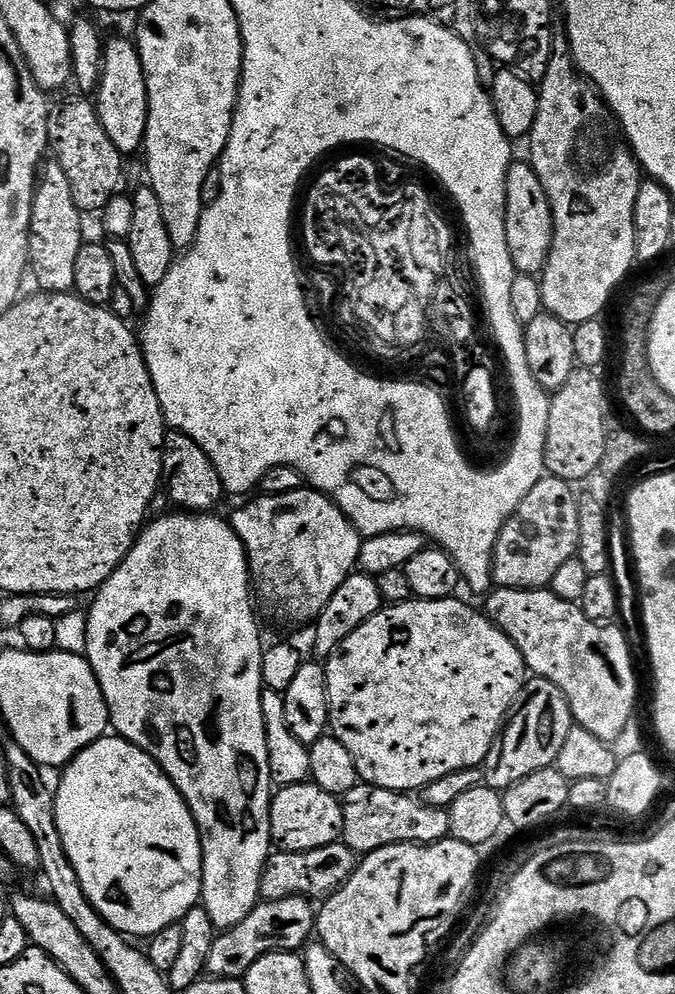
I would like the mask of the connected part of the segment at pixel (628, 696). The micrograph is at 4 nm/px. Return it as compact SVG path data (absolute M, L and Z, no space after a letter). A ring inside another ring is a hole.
M493 587L486 599L488 601L482 605L484 615L515 642L524 663L528 665L529 673L541 680L554 682L554 686L562 690L572 711L573 721L579 727L590 730L594 738L616 742L627 730L632 720L632 711L636 708L636 672L632 669L632 652L628 649L628 640L623 630L617 626L590 622L579 603L564 601L551 590Z

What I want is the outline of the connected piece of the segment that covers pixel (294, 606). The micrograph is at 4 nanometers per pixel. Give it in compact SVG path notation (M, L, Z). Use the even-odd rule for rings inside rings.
M305 486L289 494L262 494L257 497L230 516L232 528L243 542L247 554L257 601L264 603L265 612L278 622L311 623L330 602L345 578L355 571L363 539L345 513L316 489Z

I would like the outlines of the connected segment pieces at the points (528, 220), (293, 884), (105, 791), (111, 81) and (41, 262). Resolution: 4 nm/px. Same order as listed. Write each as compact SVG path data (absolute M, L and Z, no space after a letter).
M513 162L506 174L506 246L510 248L510 258L519 275L539 277L544 271L552 245L552 234L550 200L546 198L546 190L542 190L542 182L538 182L538 174L532 168L531 163Z
M342 842L330 846L318 846L318 850L301 852L273 851L260 879L260 898L281 900L291 896L306 896L313 902L323 901L337 892L352 875L358 863L358 854Z
M105 734L100 739L95 740L89 748L84 748L76 757L66 765L66 767L59 773L60 785L55 785L55 801L56 801L56 822L58 834L62 834L62 846L66 846L66 854L70 858L70 862L74 866L74 874L78 874L78 882L82 882L82 890L86 894L86 898L94 906L94 910L102 917L104 921L111 926L114 930L124 933L129 938L137 938L136 936L156 936L159 932L164 932L168 927L179 925L183 920L185 914L194 907L201 903L202 897L200 895L200 887L202 886L202 874L204 873L204 855L202 854L202 846L200 845L200 831L196 828L196 823L192 817L191 810L188 809L188 804L181 798L180 792L172 784L170 779L163 770L160 769L160 763L152 757L148 752L144 752L136 744L131 744L129 740L124 739L119 734Z
M131 39L108 40L103 45L103 72L94 103L102 127L110 134L110 142L114 142L125 157L132 158L135 152L137 155L143 149L148 125L148 91L140 55Z
M55 162L41 167L36 181L36 193L32 199L32 217L28 231L28 266L30 276L36 279L37 289L44 292L67 292L74 289L74 265L78 250L86 243L85 217L74 206L74 193L66 178L66 170Z

